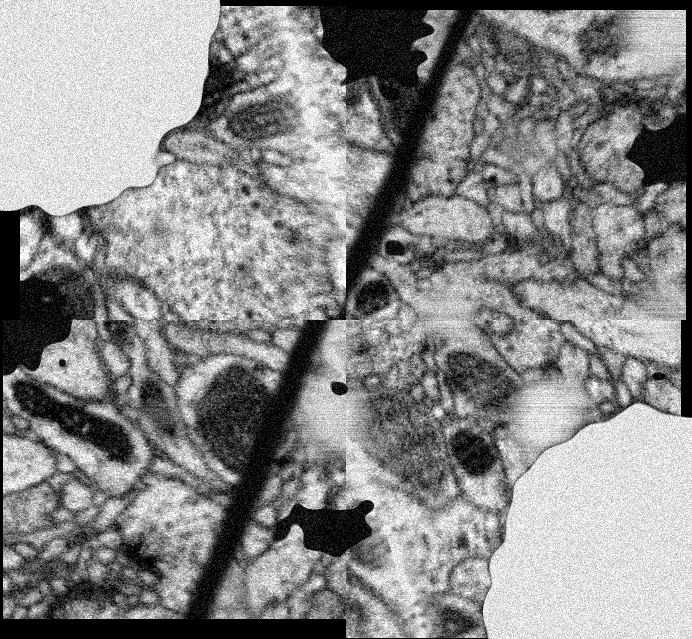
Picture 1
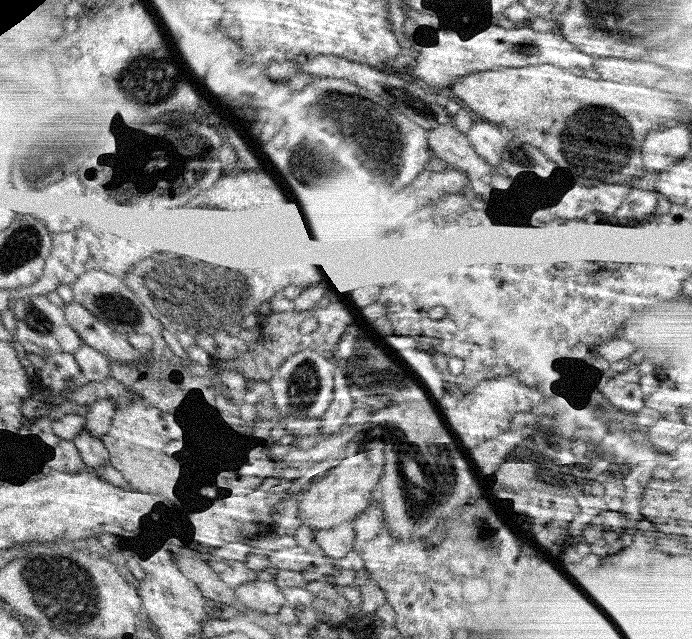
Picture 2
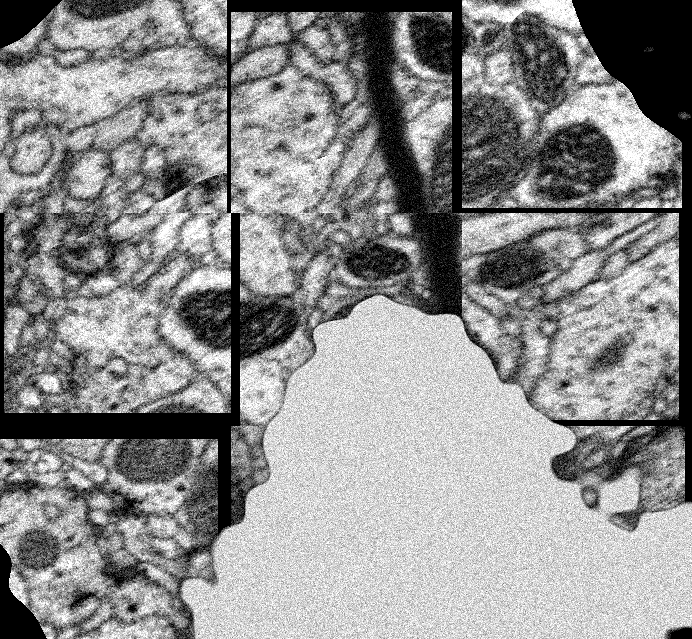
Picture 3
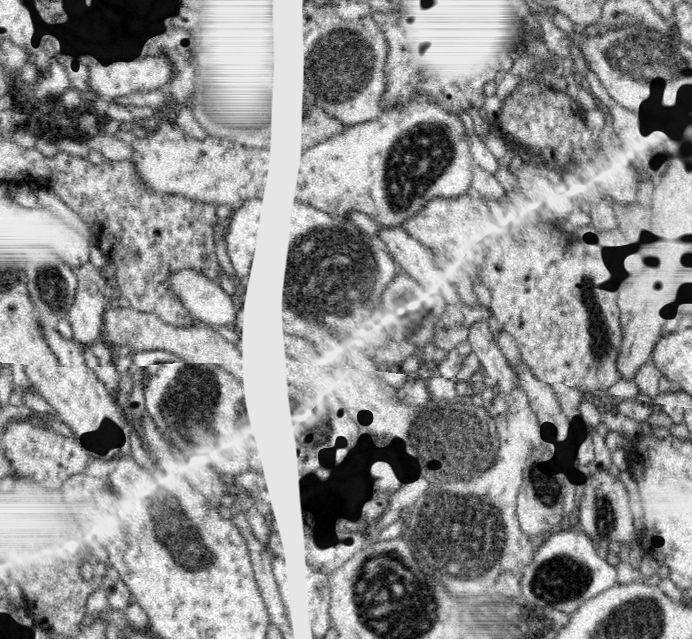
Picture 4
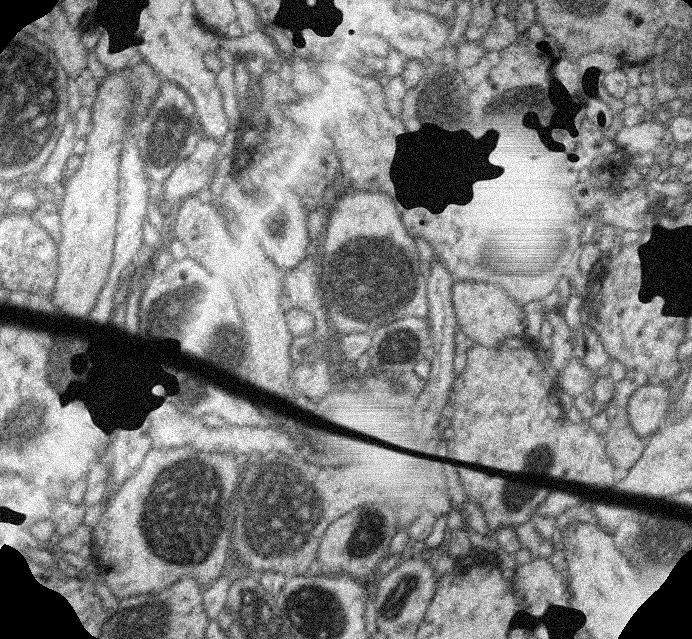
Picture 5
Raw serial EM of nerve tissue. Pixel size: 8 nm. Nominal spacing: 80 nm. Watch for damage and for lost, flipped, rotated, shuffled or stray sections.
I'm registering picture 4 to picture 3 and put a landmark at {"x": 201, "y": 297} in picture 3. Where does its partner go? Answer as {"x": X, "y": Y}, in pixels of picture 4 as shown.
{"x": 441, "y": 162}

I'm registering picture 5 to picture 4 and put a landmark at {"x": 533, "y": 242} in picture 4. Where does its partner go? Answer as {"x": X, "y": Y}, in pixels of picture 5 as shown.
{"x": 527, "y": 384}

